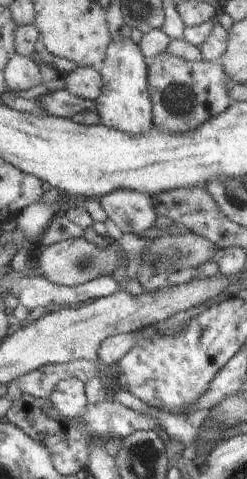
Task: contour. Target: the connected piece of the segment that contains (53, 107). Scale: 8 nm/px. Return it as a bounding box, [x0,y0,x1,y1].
[38,89,96,119]

